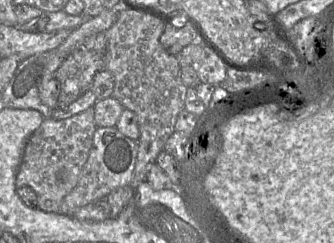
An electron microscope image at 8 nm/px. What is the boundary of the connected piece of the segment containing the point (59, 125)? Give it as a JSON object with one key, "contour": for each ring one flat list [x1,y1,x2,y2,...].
{"contour":[[93,107,62,120,45,118,26,143,16,175,16,188,31,187,37,194,40,210,60,214,64,197,78,183,92,147,95,130]]}

